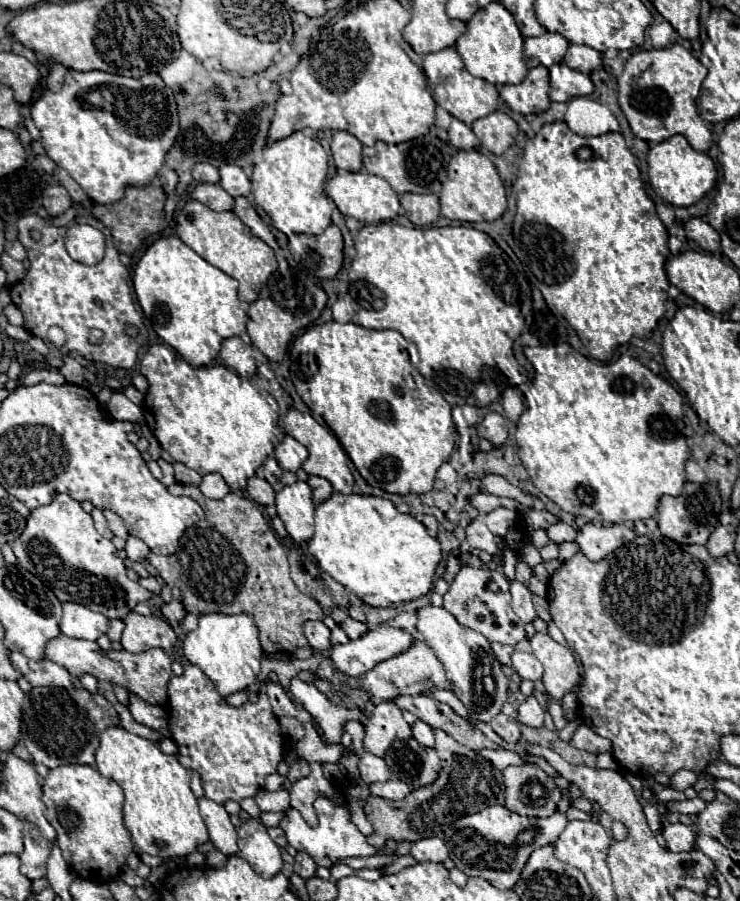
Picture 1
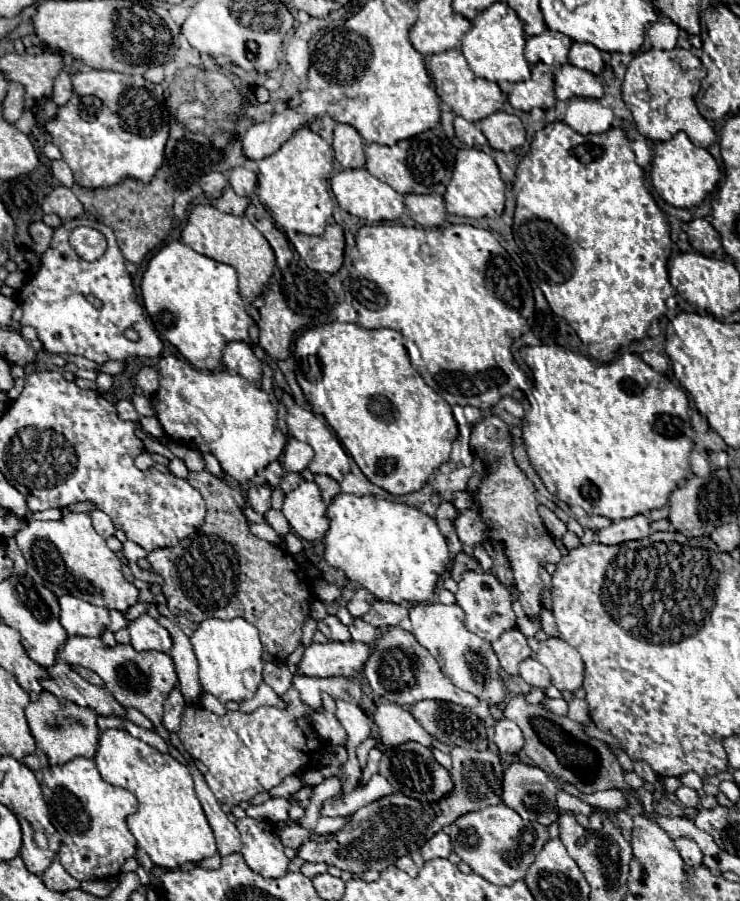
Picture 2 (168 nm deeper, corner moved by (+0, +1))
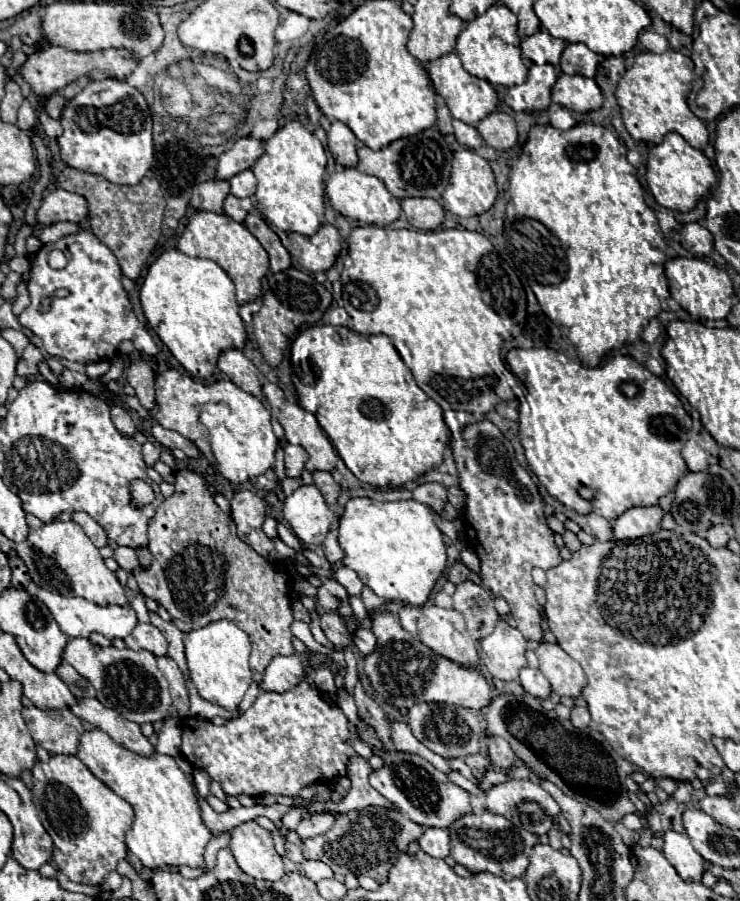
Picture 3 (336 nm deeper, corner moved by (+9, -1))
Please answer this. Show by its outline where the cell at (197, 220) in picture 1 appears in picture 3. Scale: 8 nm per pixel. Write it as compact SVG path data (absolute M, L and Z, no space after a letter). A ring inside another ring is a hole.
M194 212L186 224L184 234L178 240L178 250L188 256L208 258L216 262L222 270L226 270L236 286L238 304L254 302L260 296L260 280L268 272L268 254L244 224L228 218L226 214Z

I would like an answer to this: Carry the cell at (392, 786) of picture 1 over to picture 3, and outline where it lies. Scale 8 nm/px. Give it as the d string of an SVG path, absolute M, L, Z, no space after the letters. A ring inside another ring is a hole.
M322 812L322 814L312 814L312 816L304 816L296 828L298 836L302 840L306 838L314 838L314 836L320 836L324 834L338 818L340 814L330 814L330 812Z

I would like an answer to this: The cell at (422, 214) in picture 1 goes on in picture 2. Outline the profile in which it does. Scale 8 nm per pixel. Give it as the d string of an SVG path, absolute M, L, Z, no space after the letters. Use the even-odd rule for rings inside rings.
M407 194L405 208L411 218L425 228L437 228L447 220L445 202L439 194Z

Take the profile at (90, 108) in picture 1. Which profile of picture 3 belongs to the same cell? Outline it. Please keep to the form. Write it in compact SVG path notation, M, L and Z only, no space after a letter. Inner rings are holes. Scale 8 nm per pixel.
M118 78L90 80L88 86L80 94L76 94L72 100L66 102L62 116L60 116L60 124L64 128L62 136L56 138L60 158L66 166L70 166L74 170L102 176L104 180L108 180L112 184L138 184L152 166L154 146L152 146L150 110L148 110L148 104L146 104L142 92L124 80L118 80Z

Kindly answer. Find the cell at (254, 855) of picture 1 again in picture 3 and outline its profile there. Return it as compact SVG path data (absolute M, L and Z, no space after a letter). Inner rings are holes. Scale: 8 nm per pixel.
M254 820L232 828L230 850L238 866L252 878L280 880L284 876L284 864L274 850L274 840L268 830Z

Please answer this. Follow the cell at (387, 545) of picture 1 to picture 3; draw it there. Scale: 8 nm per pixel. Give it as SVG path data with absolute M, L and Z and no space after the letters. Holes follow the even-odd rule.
M350 498L338 522L338 542L344 550L342 564L358 574L364 586L372 588L384 600L396 600L406 604L424 604L444 572L446 566L446 544L440 528L434 524L430 508L416 500L400 502L378 502L370 498Z

